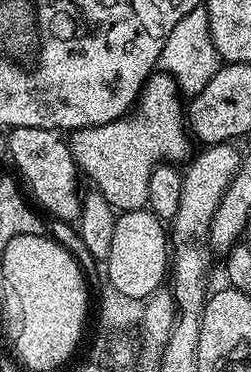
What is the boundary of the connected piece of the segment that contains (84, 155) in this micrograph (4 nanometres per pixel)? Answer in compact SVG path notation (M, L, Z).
M155 72L147 79L133 107L135 118L124 116L109 124L81 128L70 135L69 145L76 166L86 177L87 174L91 177L94 189L105 196L112 211L144 209L153 168L160 163L182 163L192 153L182 100L178 84L167 74Z

